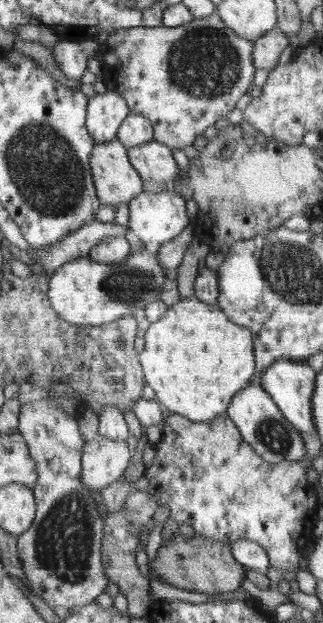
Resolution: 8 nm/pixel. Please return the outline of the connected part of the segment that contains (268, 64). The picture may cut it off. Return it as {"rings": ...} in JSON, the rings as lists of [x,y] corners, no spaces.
{"rings":[[[277,28],[256,40],[254,48],[254,65],[256,69],[268,72],[278,66],[284,50],[290,45],[289,37]]]}

